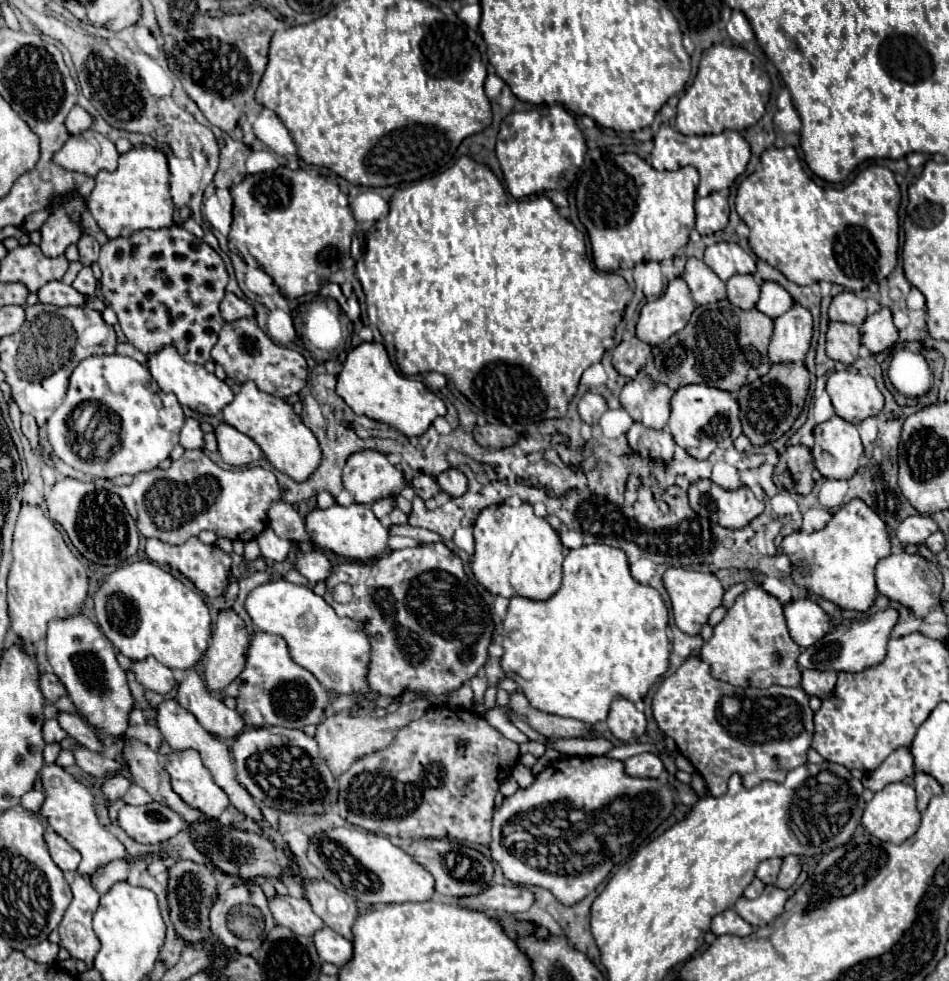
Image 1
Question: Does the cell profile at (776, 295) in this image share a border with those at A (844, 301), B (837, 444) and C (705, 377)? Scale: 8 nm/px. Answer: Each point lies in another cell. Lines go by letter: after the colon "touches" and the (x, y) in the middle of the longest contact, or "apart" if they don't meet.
A: apart
B: apart
C: touches (764, 314)

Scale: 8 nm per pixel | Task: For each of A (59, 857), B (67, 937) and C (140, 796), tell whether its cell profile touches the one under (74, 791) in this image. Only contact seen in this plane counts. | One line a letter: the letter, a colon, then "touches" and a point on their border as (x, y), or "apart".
A: touches (67, 842)
B: touches (82, 874)
C: apart

